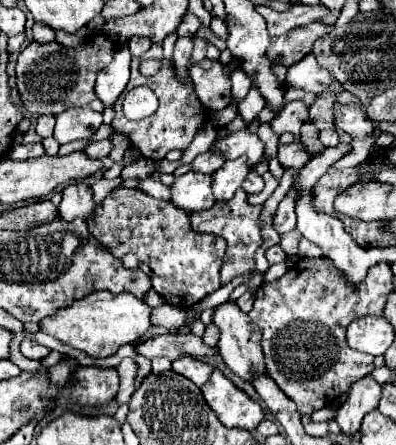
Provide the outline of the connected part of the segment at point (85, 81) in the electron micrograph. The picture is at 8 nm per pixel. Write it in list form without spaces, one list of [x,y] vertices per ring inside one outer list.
[[[103,34],[95,36],[89,44],[81,48],[65,48],[57,42],[51,44],[37,44],[31,42],[17,60],[17,88],[23,98],[25,108],[35,114],[53,114],[57,116],[61,110],[71,106],[87,106],[91,110],[103,112],[103,102],[95,94],[95,78],[97,74],[111,62],[115,56],[115,44],[107,40]]]

